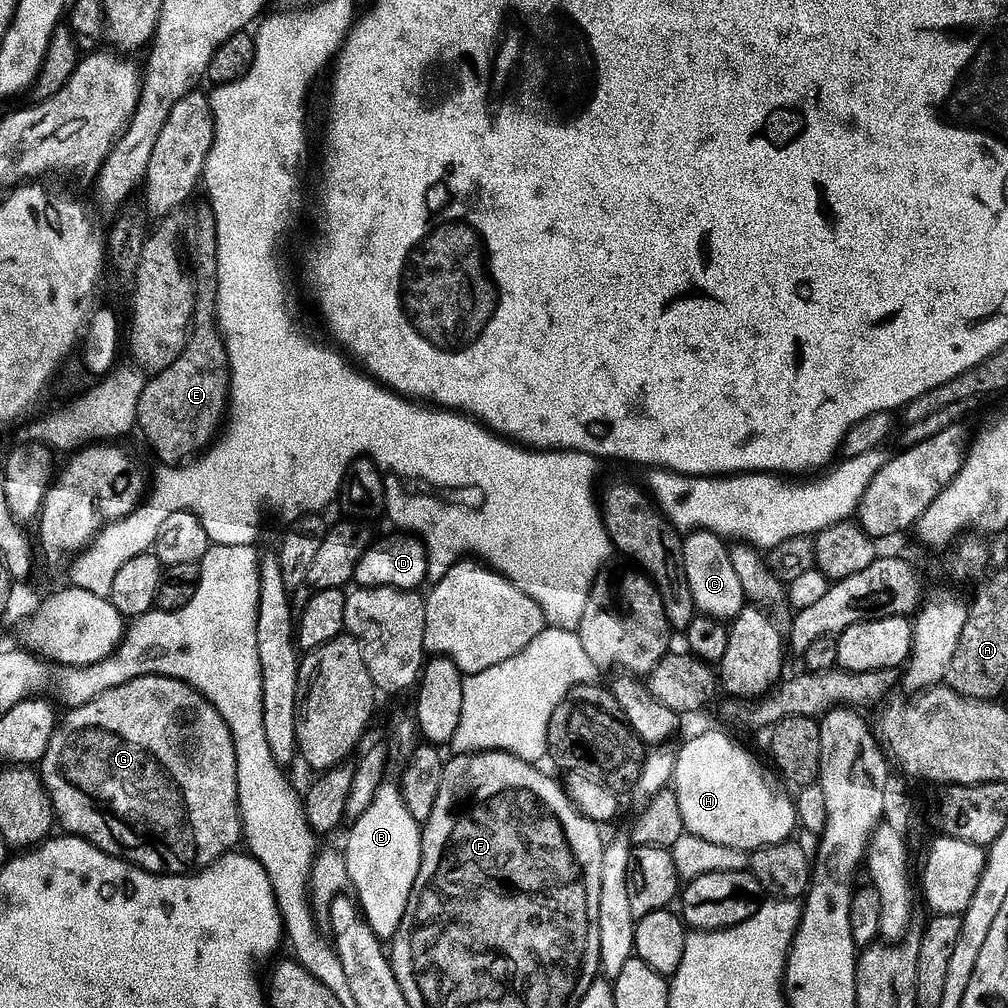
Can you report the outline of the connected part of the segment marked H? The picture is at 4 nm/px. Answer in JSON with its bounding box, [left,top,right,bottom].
[672,732,798,854]

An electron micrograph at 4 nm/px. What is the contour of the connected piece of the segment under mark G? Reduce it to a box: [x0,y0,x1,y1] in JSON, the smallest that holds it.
[58,676,240,876]

